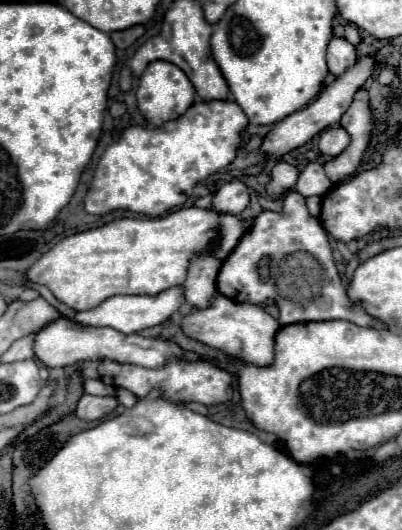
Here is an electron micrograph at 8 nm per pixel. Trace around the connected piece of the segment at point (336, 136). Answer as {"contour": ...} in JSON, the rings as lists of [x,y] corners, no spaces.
{"contour":[[[330,127],[330,129],[326,129],[320,135],[320,143],[318,143],[320,153],[330,155],[330,157],[340,155],[348,145],[350,145],[350,137],[348,137],[348,131],[342,129],[342,127]]]}

